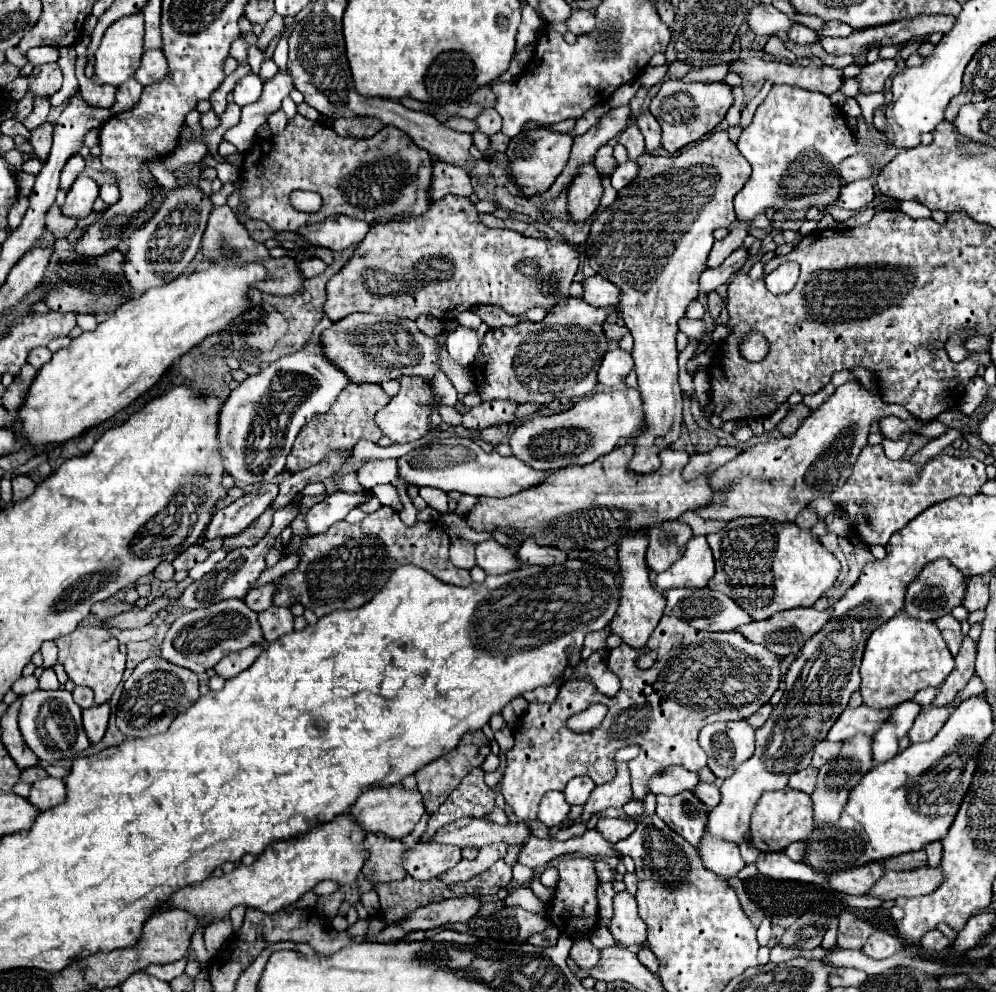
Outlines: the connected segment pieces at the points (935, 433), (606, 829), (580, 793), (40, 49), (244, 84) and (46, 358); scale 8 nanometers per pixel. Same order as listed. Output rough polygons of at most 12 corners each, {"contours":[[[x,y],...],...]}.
{"contours":[[[938,420],[926,424],[920,434],[938,438],[948,426]],[[602,818],[596,830],[612,844],[628,838],[632,820]],[[576,776],[566,784],[566,802],[586,804],[594,784],[586,776]],[[56,46],[30,48],[28,60],[34,66],[58,60]],[[256,74],[244,76],[234,88],[238,106],[252,104],[262,94]],[[34,348],[28,362],[42,368],[50,362],[52,352],[48,348]]]}

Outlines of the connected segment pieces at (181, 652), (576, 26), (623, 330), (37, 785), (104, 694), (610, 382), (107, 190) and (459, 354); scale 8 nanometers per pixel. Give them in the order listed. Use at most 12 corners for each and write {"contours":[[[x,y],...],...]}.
{"contours":[[[222,600],[180,616],[160,656],[196,674],[262,644],[256,612]],[[574,10],[566,26],[572,34],[590,34],[596,28],[594,14]],[[604,322],[610,340],[620,340],[630,330],[622,324]],[[46,776],[32,784],[28,800],[40,810],[66,800],[64,780]],[[102,626],[54,640],[58,662],[78,686],[108,702],[126,654]],[[620,348],[608,350],[598,370],[598,388],[618,388],[634,360]],[[100,186],[100,198],[108,206],[120,198],[118,186]],[[458,326],[446,348],[460,366],[474,364],[476,330]]]}

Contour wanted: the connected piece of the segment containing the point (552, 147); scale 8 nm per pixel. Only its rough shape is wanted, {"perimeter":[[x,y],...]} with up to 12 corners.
{"perimeter":[[524,130],[510,140],[516,186],[544,192],[568,162],[572,134]]}

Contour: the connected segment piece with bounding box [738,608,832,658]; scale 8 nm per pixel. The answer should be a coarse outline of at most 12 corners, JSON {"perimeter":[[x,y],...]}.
{"perimeter":[[792,608],[738,628],[776,656],[798,656],[832,614]]}

